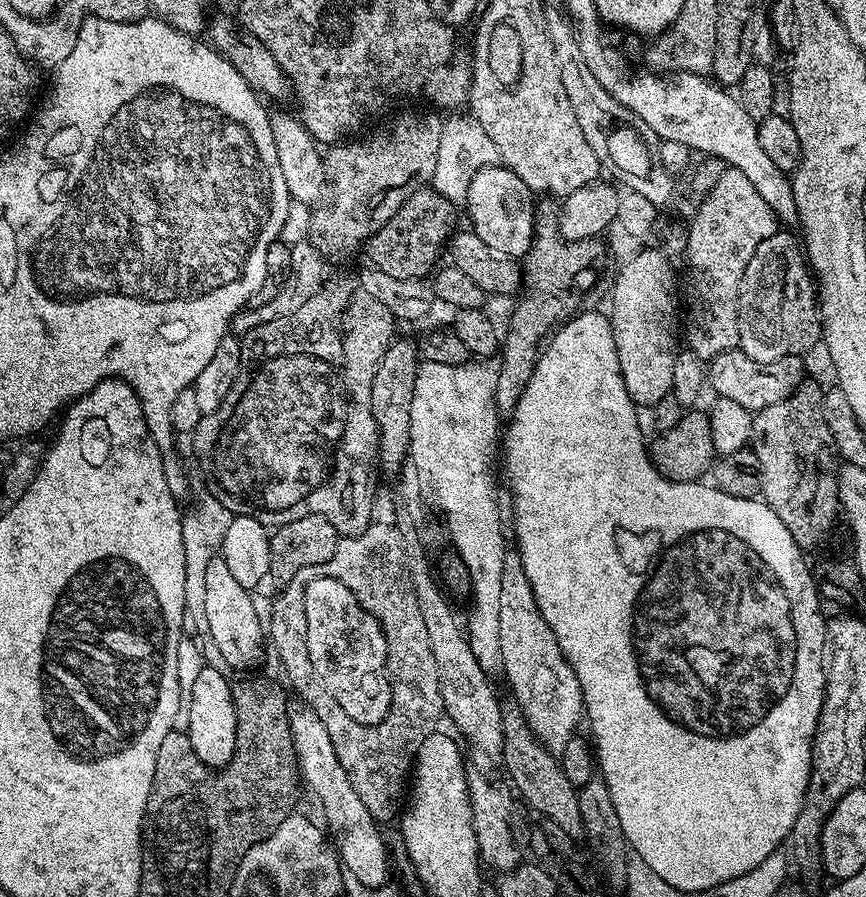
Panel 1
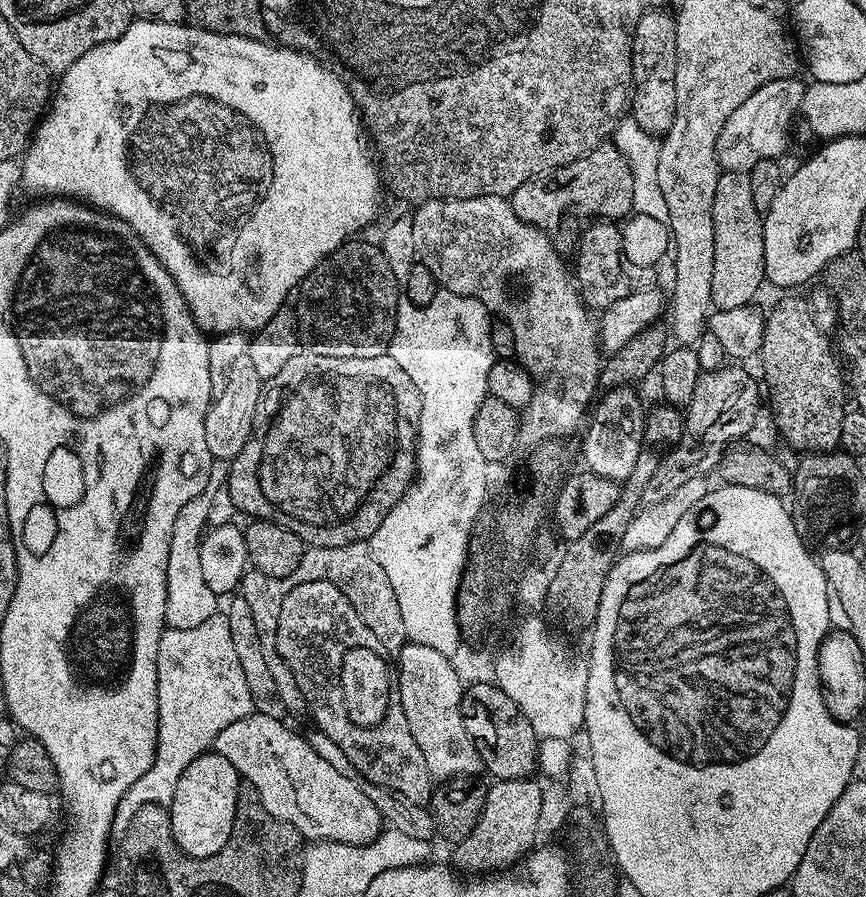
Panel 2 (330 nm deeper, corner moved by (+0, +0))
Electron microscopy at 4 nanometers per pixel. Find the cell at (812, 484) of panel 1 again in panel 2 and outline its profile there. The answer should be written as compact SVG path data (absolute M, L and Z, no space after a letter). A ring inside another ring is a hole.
M788 294L785 300L780 300L772 308L772 313L767 313L766 321L764 323L764 344L760 347L758 353L759 359L764 359L764 380L766 385L766 392L772 395L772 412L776 415L776 428L780 431L780 436L785 440L789 449L795 450L800 454L811 454L813 452L830 452L833 451L840 444L840 435L842 434L842 426L840 423L844 420L846 405L844 405L844 384L846 388L846 376L840 373L840 364L836 361L836 352L832 349L832 344L828 341L829 333L825 329L818 326L816 316L812 312L811 303L807 299L804 300L800 294Z

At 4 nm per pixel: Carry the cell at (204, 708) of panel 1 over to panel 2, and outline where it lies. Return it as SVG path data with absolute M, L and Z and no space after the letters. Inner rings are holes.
M215 750L203 752L186 770L182 770L182 778L178 778L178 790L170 794L170 815L172 817L172 833L180 849L194 858L210 858L226 846L230 838L230 830L234 826L234 814L238 802L238 790L242 777L222 754Z

